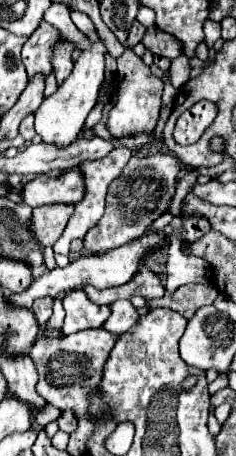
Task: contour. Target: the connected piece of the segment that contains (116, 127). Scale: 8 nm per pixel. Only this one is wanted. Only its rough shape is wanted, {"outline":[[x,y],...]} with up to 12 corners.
{"outline":[[127,49],[109,133],[151,131],[163,81]]}

